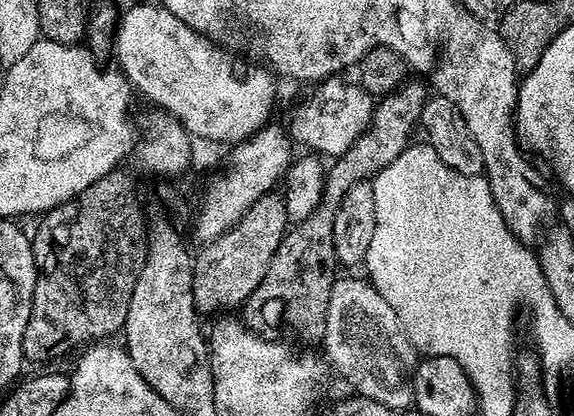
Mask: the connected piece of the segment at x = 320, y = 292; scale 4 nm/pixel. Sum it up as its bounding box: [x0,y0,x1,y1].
[242,81,430,342]

